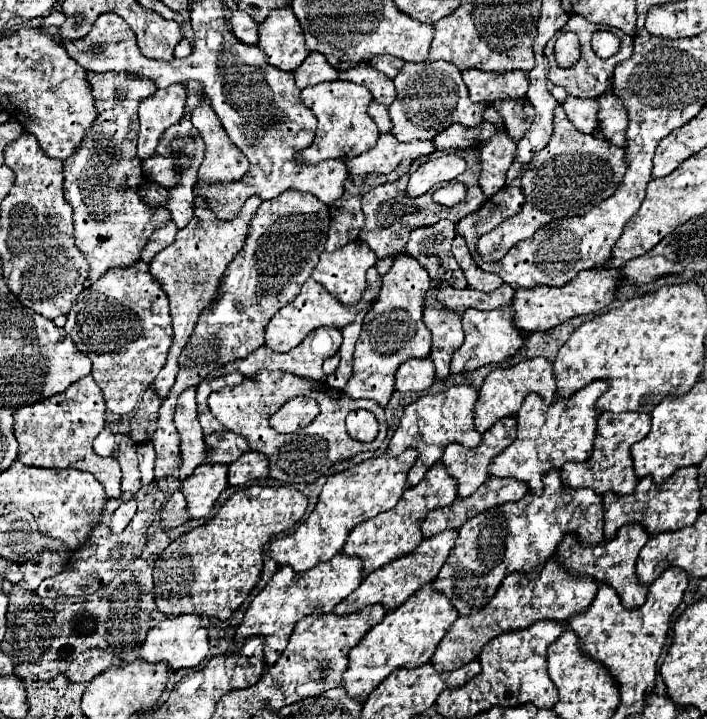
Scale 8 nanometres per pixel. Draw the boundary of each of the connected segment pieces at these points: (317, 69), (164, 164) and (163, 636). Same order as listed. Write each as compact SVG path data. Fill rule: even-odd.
M310 53L304 63L294 71L296 77L296 87L304 89L308 85L318 85L324 81L336 81L338 71L322 57L322 53Z
M154 155L144 161L144 173L150 175L162 187L172 187L174 185L174 159Z
M178 615L178 617L166 617L156 627L152 627L146 635L146 641L140 647L140 659L158 663L166 661L170 669L182 669L182 667L196 667L200 665L210 651L208 643L208 629L202 623L200 615Z

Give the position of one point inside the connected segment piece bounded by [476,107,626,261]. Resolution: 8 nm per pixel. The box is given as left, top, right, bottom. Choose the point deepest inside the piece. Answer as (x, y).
(575, 172)

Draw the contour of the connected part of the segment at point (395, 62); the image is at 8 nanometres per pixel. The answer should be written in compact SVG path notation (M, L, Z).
M378 55L378 57L372 57L370 59L370 65L378 71L382 71L386 77L394 79L400 71L400 67L404 65L404 61L400 61L398 57L392 57L392 55Z

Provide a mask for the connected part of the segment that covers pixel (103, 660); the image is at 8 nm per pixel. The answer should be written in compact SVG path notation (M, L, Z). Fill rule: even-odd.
M88 649L84 653L80 653L68 667L68 671L64 673L70 681L76 683L88 683L90 679L94 679L96 675L104 673L108 667L112 667L112 655L102 651L102 649Z

